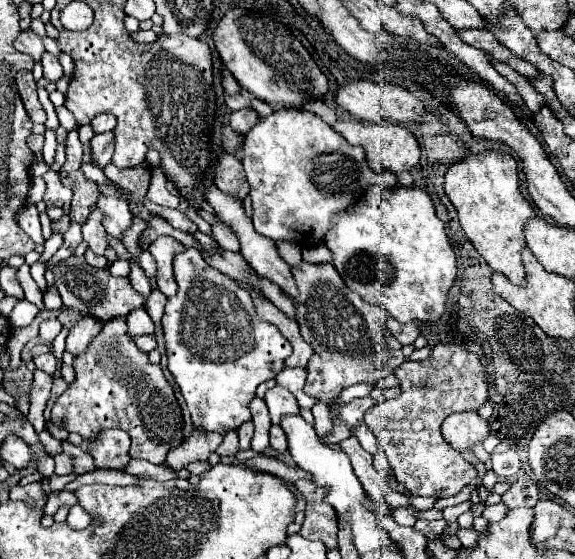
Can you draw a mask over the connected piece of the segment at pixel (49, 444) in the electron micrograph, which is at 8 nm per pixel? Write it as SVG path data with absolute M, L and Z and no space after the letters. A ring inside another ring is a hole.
M46 428L38 435L38 437L44 445L45 451L50 456L63 452L61 442L53 438Z

